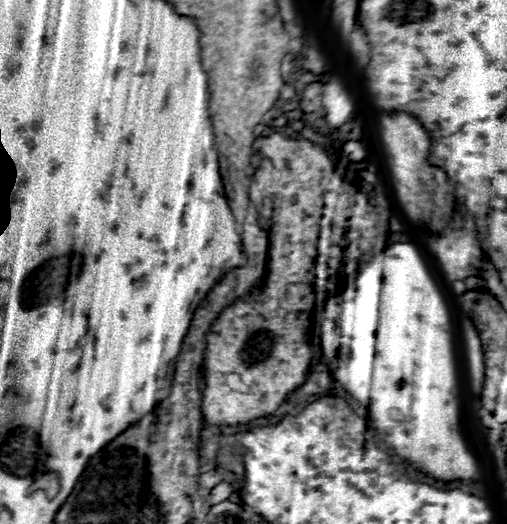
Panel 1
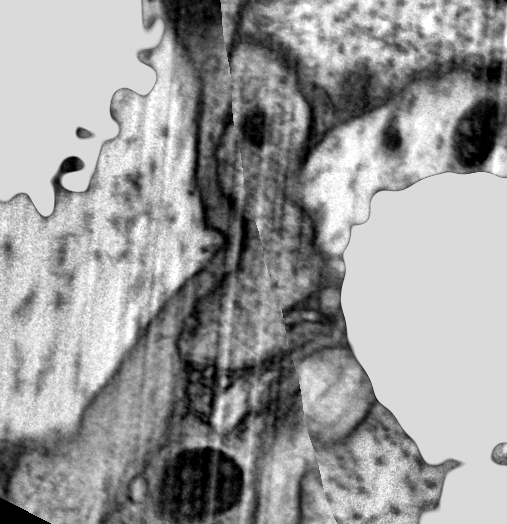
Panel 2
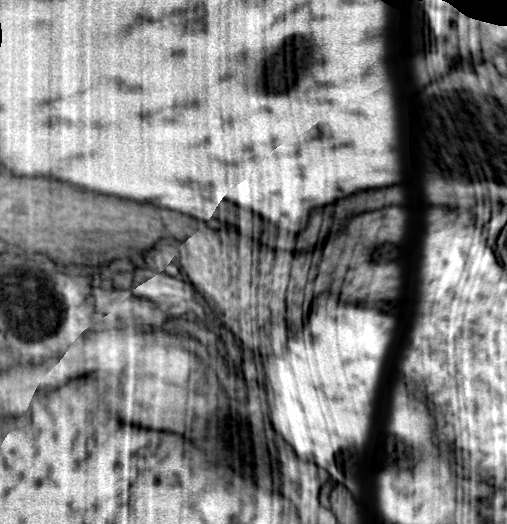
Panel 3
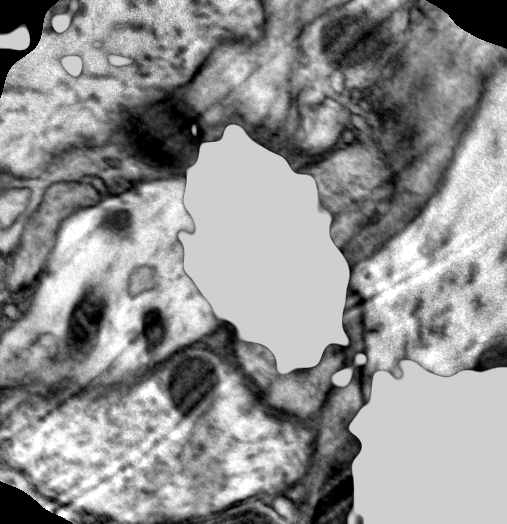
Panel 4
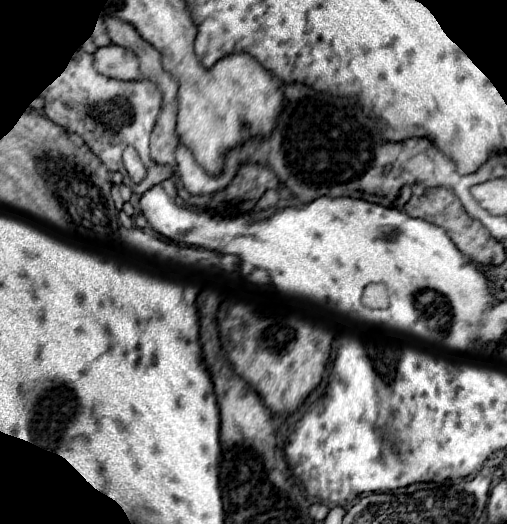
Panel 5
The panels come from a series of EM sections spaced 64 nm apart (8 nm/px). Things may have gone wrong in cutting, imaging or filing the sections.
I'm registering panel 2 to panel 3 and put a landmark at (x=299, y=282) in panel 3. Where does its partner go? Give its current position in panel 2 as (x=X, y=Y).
(x=264, y=210)

